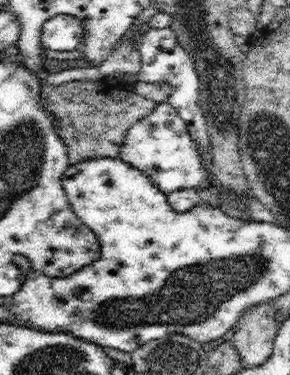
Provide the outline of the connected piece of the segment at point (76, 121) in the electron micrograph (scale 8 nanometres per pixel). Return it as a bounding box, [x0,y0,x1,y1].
[46,77,158,165]

